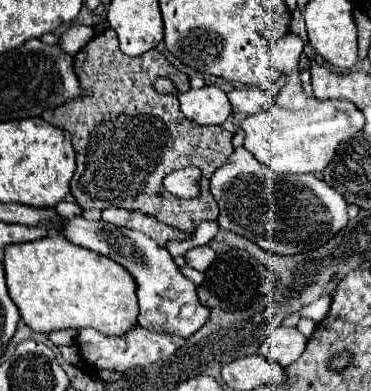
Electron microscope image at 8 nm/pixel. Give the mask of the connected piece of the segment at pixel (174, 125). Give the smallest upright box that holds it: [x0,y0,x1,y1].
[40,29,234,233]

